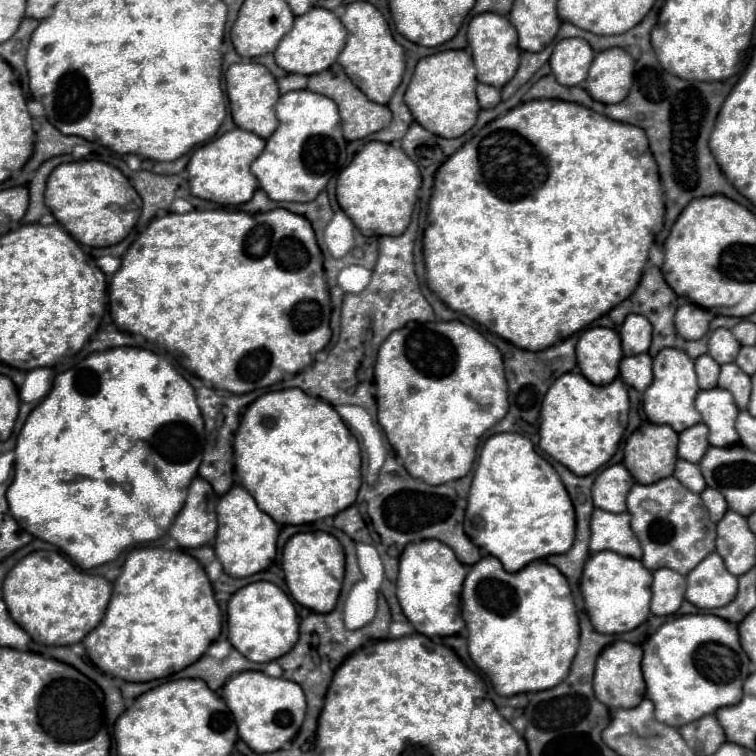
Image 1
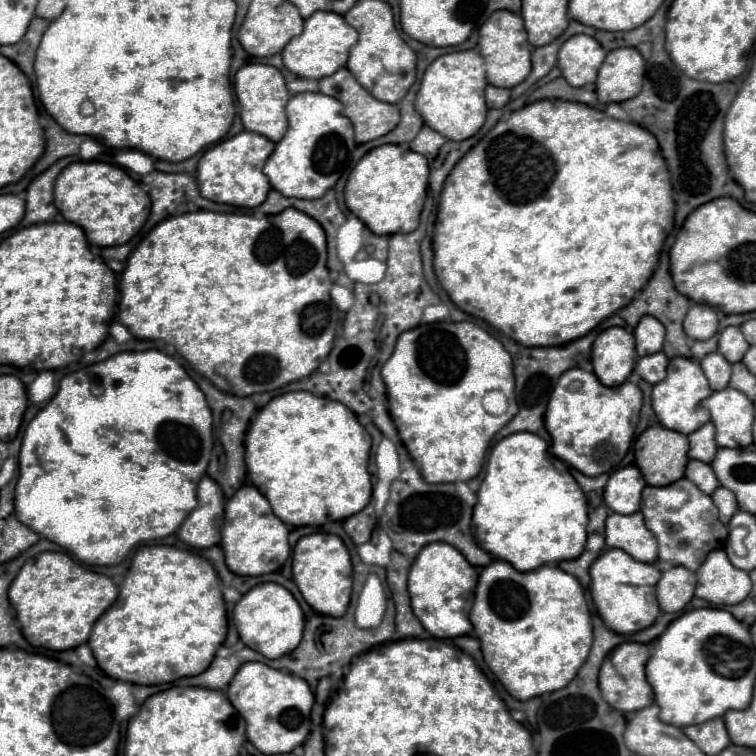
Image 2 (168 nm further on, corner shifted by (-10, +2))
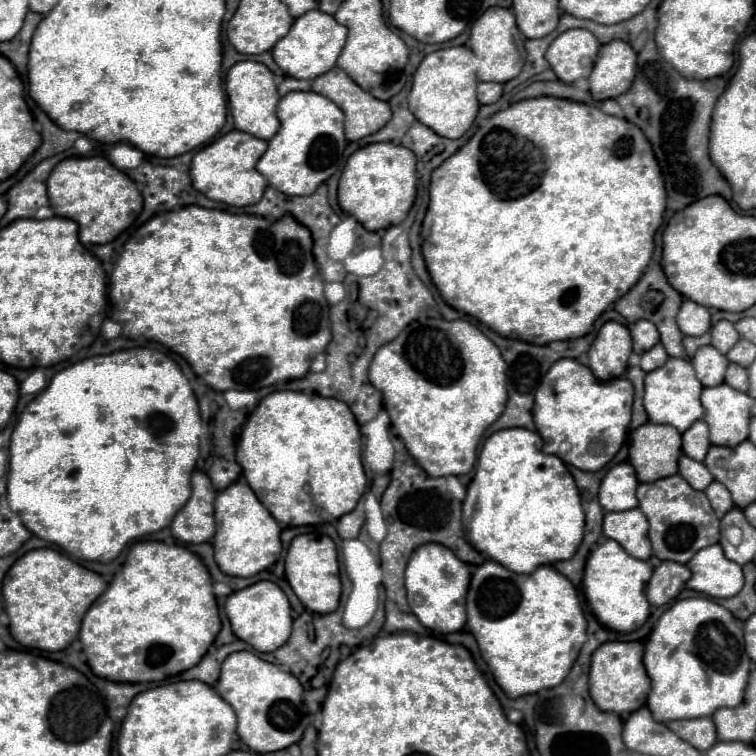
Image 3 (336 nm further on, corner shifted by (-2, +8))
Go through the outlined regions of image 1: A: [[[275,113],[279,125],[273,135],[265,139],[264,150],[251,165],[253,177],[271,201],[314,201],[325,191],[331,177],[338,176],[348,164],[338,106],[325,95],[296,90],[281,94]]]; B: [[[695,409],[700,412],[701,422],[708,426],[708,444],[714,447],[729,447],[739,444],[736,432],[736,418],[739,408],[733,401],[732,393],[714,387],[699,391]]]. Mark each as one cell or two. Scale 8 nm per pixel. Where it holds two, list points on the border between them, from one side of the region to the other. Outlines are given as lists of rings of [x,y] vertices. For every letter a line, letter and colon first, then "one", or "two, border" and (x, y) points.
A: one
B: one

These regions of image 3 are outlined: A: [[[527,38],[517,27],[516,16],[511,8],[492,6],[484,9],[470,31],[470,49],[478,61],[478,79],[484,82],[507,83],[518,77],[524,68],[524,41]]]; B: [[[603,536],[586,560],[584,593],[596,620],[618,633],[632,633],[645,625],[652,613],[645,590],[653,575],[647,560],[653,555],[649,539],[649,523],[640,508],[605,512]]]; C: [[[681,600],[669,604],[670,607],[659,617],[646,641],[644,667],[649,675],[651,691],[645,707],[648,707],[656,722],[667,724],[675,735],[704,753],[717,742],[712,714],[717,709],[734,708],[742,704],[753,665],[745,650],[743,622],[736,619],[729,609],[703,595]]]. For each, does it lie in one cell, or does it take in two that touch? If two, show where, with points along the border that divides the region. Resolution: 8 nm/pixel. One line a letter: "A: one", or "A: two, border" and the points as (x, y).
A: one
B: two, border (604, 537), (615, 540), (631, 556), (646, 561)
C: two, border (710, 717), (697, 716), (669, 720), (666, 723)

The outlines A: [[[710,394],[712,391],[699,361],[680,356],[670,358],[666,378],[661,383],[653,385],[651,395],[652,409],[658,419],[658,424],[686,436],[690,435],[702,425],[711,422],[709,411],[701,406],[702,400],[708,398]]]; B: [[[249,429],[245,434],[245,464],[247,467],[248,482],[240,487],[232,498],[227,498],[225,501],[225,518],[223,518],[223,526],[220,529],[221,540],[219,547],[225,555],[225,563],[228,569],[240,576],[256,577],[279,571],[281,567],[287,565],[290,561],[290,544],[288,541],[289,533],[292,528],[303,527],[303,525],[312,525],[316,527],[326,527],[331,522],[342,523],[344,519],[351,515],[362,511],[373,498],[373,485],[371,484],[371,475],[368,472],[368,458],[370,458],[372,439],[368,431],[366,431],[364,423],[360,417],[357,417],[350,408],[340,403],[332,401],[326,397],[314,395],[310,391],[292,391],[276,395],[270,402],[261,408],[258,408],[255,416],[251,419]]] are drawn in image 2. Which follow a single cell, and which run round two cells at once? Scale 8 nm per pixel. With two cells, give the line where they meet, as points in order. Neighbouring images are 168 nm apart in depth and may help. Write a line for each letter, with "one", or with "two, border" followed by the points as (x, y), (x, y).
A: one
B: two, border (247, 482), (250, 482), (261, 493), (268, 501), (271, 510), (291, 528)

